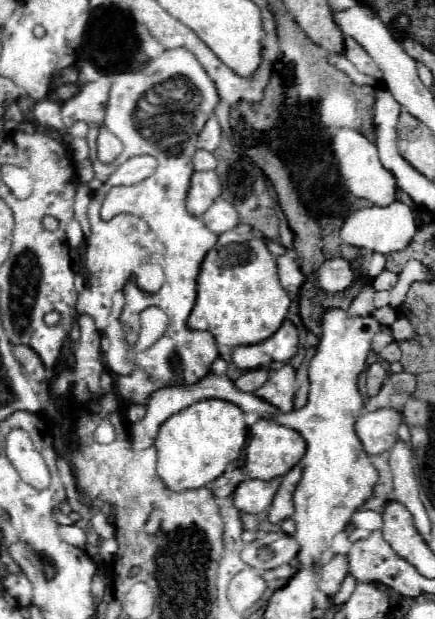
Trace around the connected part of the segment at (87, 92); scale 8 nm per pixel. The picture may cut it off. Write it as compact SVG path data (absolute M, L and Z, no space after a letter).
M103 74L99 80L85 84L79 90L79 94L75 94L71 100L63 102L61 116L65 126L73 126L75 122L101 124L105 116L109 88L111 88L111 76Z

